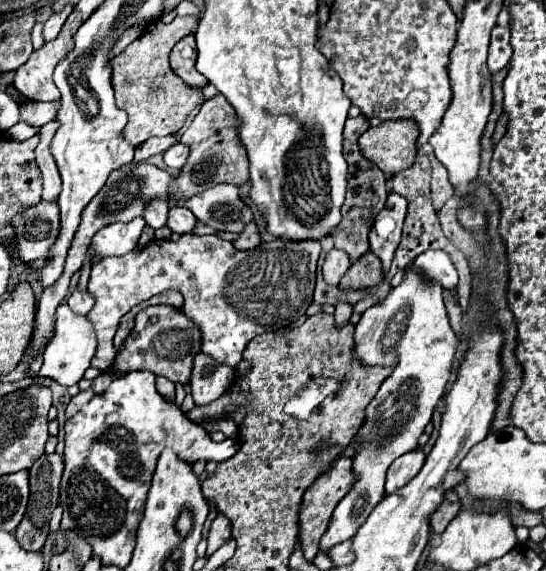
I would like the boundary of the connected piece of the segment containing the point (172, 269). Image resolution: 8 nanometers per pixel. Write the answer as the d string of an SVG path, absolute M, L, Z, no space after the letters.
M183 235L177 243L169 239L155 239L149 245L137 245L127 255L99 259L91 267L91 277L87 285L87 291L95 299L95 305L89 311L87 319L91 321L97 335L97 353L91 359L91 367L99 371L105 371L107 367L111 367L111 363L117 357L117 351L111 351L111 343L121 317L141 301L147 301L149 297L163 293L167 289L175 289L183 295L185 299L183 313L201 331L201 351L211 355L217 363L235 367L241 361L241 353L245 345L253 337L269 331L277 331L279 327L287 327L295 319L305 315L313 299L315 267L317 267L319 253L321 253L319 243L287 243L287 241L275 239L271 243L261 243L249 251L237 251L229 241L219 239L217 235Z

